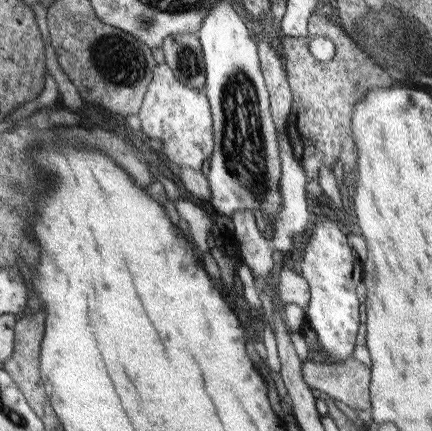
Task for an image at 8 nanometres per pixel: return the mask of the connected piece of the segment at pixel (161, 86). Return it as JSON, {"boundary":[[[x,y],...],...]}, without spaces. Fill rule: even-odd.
{"boundary":[[[166,63],[154,68],[138,115],[142,125],[140,134],[161,140],[162,148],[158,153],[166,166],[177,174],[177,169],[182,167],[200,171],[204,160],[210,158],[214,140],[208,97],[204,90],[188,87],[178,81]]]}

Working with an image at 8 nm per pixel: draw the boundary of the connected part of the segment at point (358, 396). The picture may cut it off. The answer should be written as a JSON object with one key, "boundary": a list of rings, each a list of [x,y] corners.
{"boundary":[[[351,356],[344,361],[328,364],[307,361],[302,364],[302,376],[308,386],[322,395],[338,400],[351,409],[371,411],[371,370]]]}

